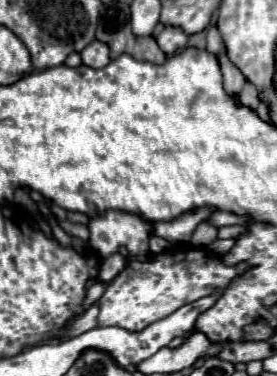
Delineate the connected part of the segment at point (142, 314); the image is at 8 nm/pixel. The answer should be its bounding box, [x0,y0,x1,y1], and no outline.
[97,246,245,332]

